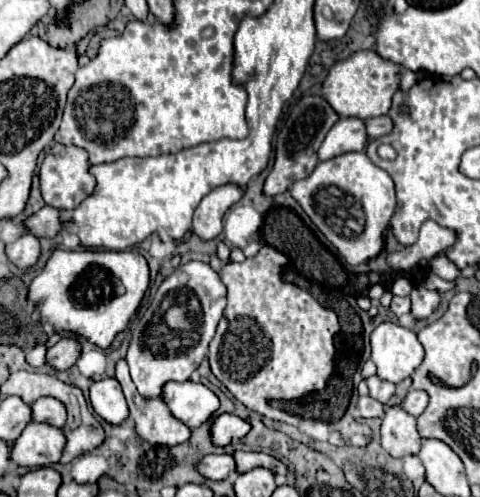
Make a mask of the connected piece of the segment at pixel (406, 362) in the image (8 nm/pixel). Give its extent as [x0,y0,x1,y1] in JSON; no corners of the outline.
[370,322,424,384]

